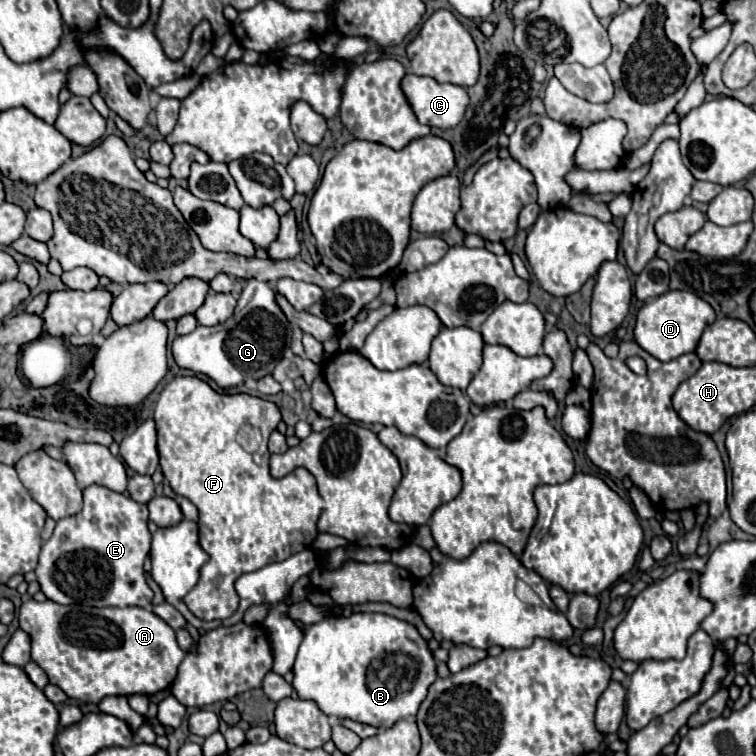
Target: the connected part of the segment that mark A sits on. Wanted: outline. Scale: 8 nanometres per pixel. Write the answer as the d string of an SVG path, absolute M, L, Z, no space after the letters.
M28 600L18 612L20 628L32 640L32 660L48 674L48 680L64 690L72 700L98 704L104 696L154 694L172 684L178 664L186 652L180 650L174 630L154 612L126 606L126 608L88 608L88 606L60 606L52 600Z

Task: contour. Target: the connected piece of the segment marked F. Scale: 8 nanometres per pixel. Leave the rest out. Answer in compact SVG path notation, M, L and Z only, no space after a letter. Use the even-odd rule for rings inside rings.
M178 376L164 386L156 402L156 430L158 430L158 452L160 468L176 494L186 496L200 512L200 546L210 556L200 568L198 584L184 598L188 610L202 620L224 620L238 608L238 596L234 582L240 574L254 572L272 562L282 562L284 558L310 548L318 536L318 518L324 510L324 500L316 490L316 480L305 468L297 468L283 478L272 478L268 472L270 452L266 448L270 434L276 430L282 414L278 406L270 400L250 396L250 394L226 394L216 392L198 376ZM250 424L262 434L262 442L256 452L246 452L236 436L238 430Z

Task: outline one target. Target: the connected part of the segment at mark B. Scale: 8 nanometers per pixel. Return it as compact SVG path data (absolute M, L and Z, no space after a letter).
M388 614L328 616L306 628L292 668L292 686L302 700L314 700L328 716L352 718L376 728L394 726L402 718L416 716L428 686L438 678L428 642L414 632L408 622Z

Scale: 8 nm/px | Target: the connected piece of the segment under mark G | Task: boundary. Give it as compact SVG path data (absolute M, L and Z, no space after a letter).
M246 280L234 316L218 326L196 326L194 332L176 336L172 356L180 368L188 368L210 376L220 388L232 388L246 378L262 378L272 374L286 346L286 316L274 300L274 290L266 282Z

